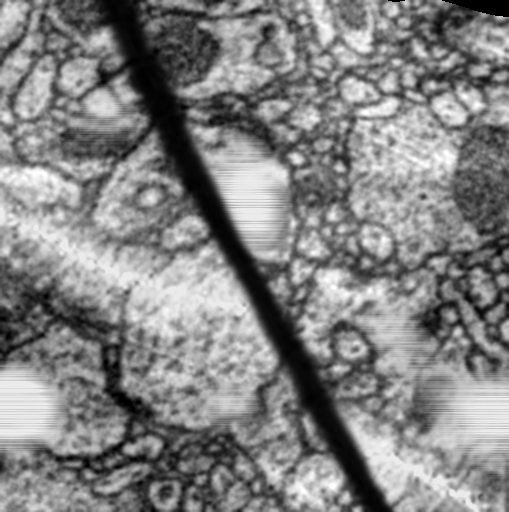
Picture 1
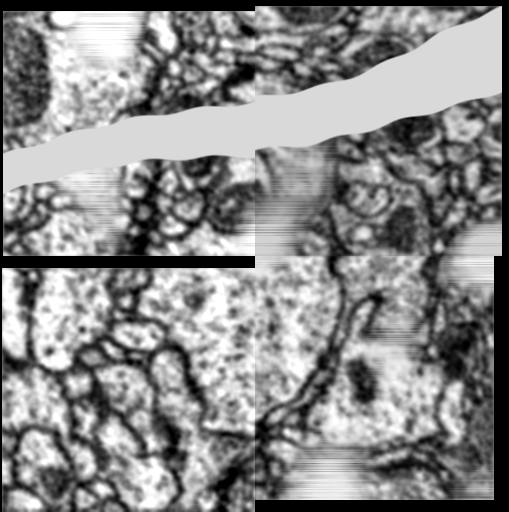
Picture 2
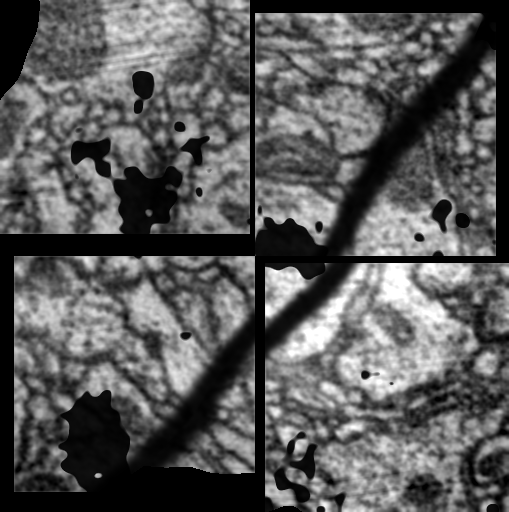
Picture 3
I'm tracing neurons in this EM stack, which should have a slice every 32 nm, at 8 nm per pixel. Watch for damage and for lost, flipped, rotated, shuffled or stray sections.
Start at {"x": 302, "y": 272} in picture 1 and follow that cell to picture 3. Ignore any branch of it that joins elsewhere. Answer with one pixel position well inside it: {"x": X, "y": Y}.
{"x": 215, "y": 135}

